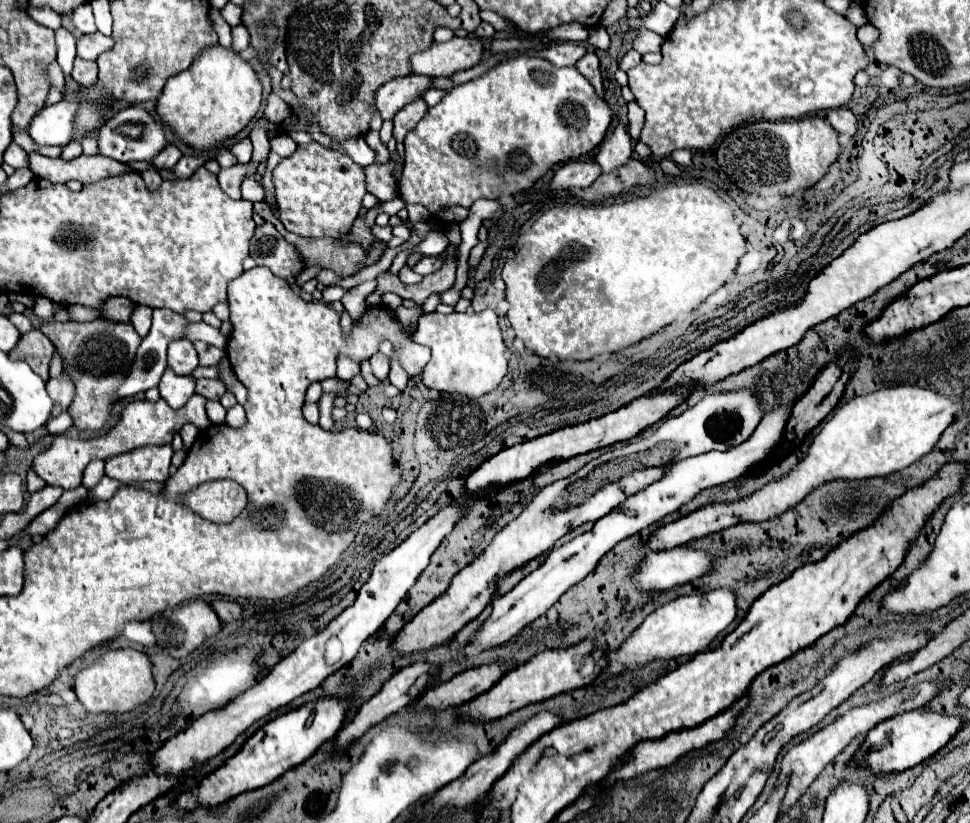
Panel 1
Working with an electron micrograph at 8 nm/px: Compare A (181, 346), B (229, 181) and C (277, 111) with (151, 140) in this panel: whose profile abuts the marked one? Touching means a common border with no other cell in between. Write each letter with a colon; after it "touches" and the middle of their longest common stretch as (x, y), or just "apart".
A: apart
B: apart
C: apart

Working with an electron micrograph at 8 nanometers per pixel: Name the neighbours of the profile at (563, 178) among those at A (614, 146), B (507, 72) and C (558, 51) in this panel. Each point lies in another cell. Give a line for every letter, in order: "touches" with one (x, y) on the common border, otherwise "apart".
A: touches (598, 164)
B: touches (571, 160)
C: apart

